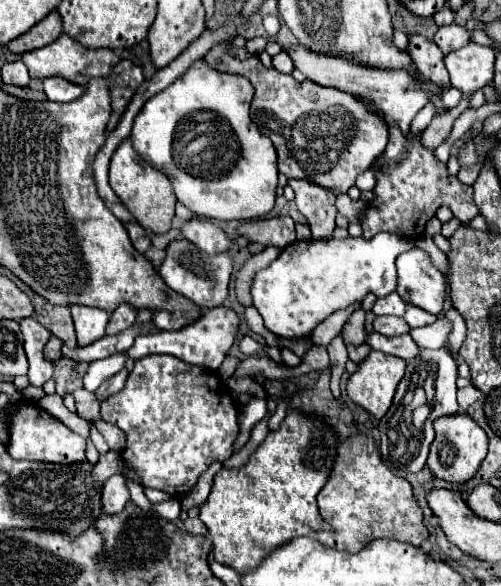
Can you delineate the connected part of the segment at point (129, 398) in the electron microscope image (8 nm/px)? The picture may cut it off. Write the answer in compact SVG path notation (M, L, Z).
M145 356L135 362L127 384L121 392L101 402L101 420L119 426L127 436L123 458L135 468L147 488L163 490L173 498L185 498L195 486L201 472L213 460L227 460L233 454L233 444L239 436L237 406L215 372L191 366L175 356Z

